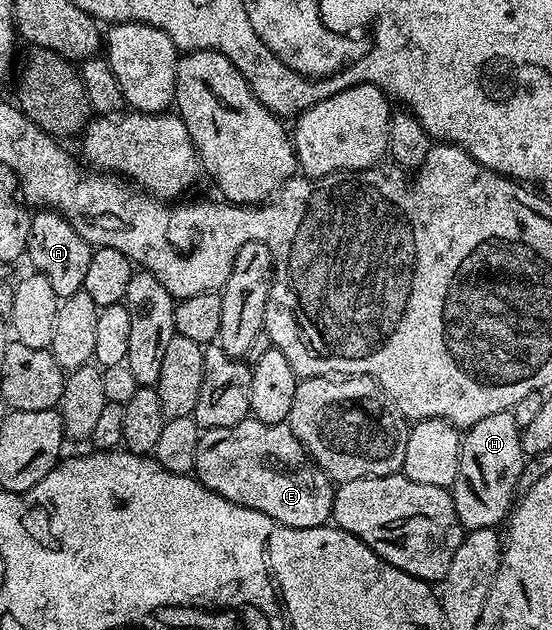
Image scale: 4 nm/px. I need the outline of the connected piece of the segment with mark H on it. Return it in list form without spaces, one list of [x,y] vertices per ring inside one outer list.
[[[511,411],[486,415],[486,419],[478,419],[463,434],[460,443],[460,466],[456,482],[450,486],[450,492],[454,499],[454,507],[458,511],[458,519],[464,524],[465,530],[496,529],[499,521],[503,522],[509,516],[517,496],[516,484],[522,475],[522,467],[526,460],[520,442],[522,426],[516,422]]]

